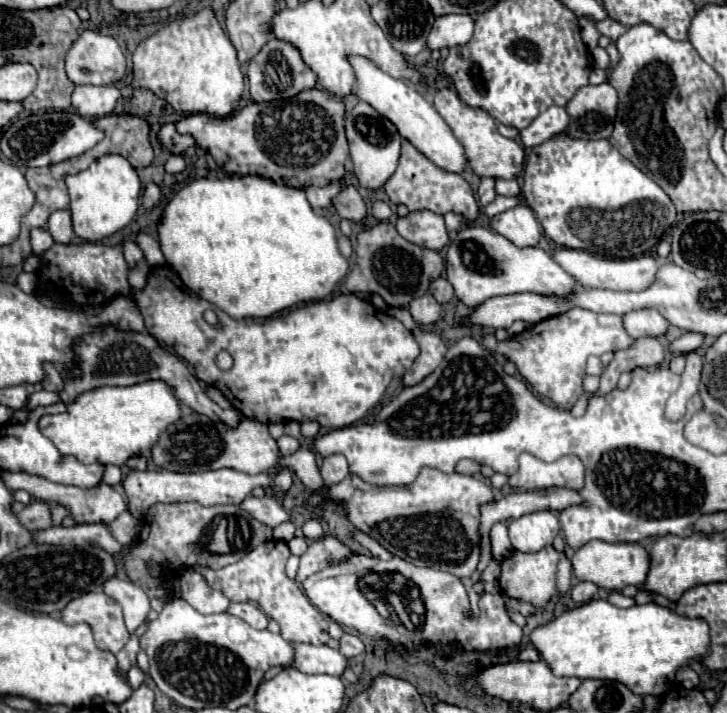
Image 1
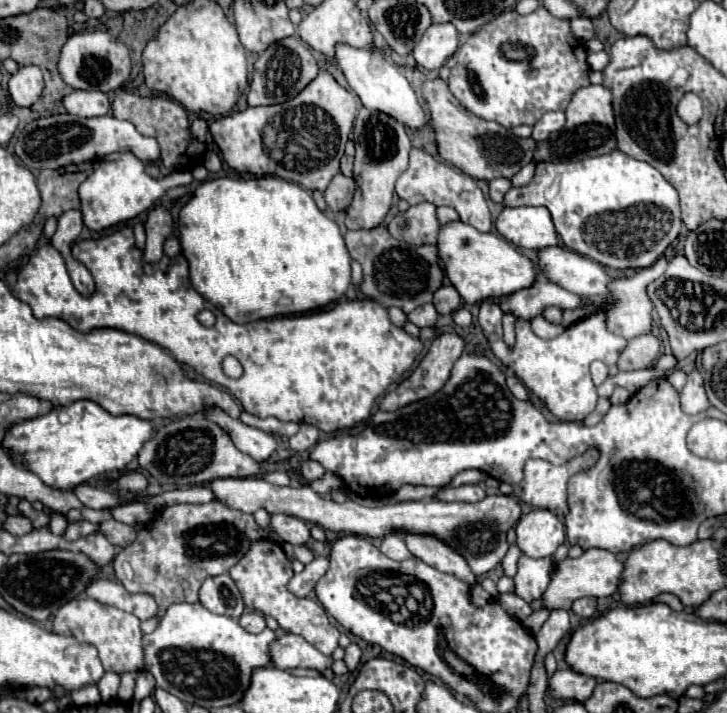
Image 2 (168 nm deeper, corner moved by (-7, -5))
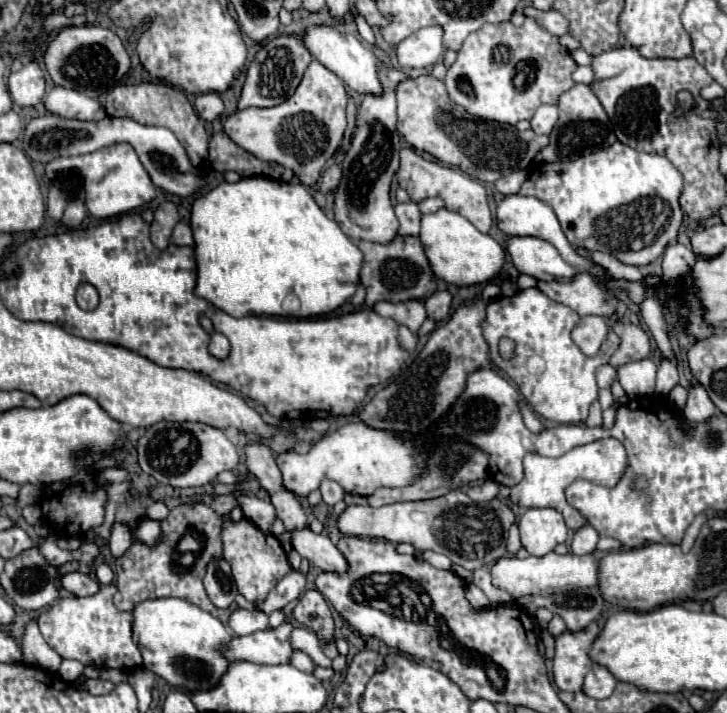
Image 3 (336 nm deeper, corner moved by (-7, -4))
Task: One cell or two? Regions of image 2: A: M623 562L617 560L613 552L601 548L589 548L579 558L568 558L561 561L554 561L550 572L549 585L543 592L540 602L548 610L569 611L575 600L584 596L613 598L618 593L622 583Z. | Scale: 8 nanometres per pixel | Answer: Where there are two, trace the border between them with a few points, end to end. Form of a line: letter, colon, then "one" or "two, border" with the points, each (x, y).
A: one

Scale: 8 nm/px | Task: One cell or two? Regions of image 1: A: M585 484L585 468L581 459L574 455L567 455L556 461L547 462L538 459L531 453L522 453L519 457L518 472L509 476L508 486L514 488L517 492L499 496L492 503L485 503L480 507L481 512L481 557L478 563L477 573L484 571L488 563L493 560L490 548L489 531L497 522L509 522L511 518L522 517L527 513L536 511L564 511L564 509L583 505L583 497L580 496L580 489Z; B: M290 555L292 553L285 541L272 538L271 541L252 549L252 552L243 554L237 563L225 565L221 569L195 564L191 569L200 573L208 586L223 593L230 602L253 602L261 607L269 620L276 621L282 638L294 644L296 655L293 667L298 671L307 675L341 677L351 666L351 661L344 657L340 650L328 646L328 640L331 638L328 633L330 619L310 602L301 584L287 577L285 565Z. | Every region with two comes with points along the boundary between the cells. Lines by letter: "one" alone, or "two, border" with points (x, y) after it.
A: two, border (517, 491), (542, 489), (550, 486), (565, 486), (567, 488), (574, 488), (579, 492)
B: two, border (294, 644), (296, 642), (317, 645), (327, 644)

